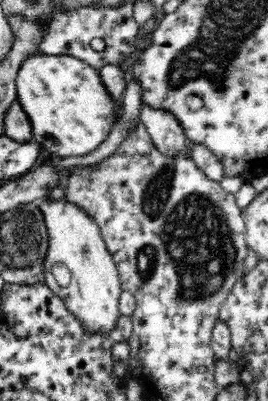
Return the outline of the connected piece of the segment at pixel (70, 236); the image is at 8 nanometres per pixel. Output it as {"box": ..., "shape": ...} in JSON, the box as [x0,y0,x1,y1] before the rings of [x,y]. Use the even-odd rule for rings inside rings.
{"box":[37,197,122,333],"shape":[[[45,197],[37,205],[41,210],[49,240],[44,260],[44,272],[47,274],[45,282],[56,295],[66,301],[70,312],[79,316],[90,331],[105,333],[121,314],[118,299],[122,290],[115,260],[108,250],[100,225],[88,215],[84,207],[72,203],[66,197]],[[58,264],[66,266],[66,270],[70,272],[71,281],[68,286],[60,286],[56,281],[54,266]]]}

